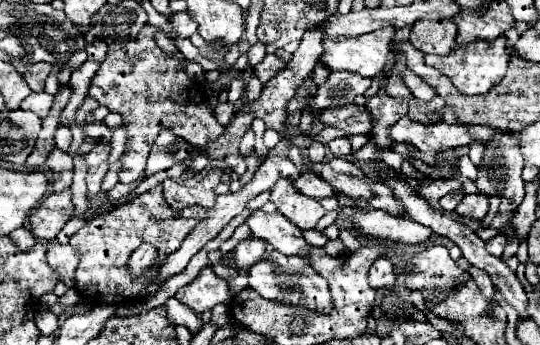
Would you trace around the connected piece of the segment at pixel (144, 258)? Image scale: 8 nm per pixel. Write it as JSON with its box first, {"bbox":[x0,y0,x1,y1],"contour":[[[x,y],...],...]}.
{"bbox":[130,244,156,276],"contour":[[[142,244],[130,258],[130,272],[134,276],[142,276],[156,262],[156,258],[156,248],[152,244]]]}

